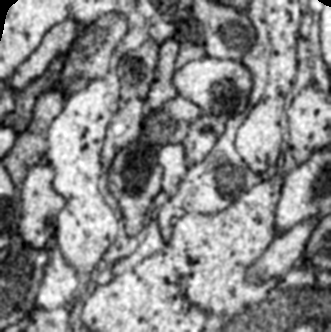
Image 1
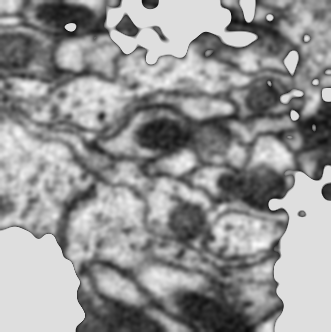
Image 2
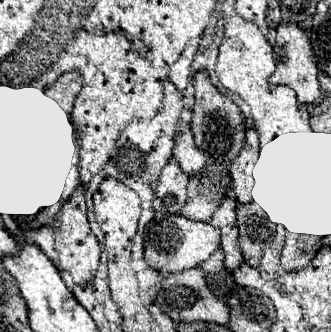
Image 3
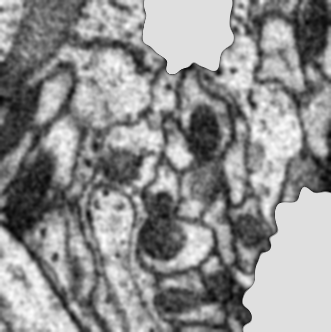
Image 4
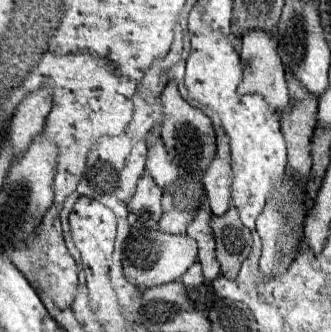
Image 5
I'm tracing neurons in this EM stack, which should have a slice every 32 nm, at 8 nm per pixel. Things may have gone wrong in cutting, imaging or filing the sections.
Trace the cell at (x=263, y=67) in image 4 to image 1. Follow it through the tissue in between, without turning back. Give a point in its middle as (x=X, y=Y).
(x=42, y=205)

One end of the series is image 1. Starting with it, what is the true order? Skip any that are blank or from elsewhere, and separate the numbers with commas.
1, 3, 5, 2, 4

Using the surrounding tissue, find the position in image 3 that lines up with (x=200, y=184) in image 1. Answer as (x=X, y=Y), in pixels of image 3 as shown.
(x=155, y=147)

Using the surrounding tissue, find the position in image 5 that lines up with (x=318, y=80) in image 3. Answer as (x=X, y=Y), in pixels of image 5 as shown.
(x=287, y=89)

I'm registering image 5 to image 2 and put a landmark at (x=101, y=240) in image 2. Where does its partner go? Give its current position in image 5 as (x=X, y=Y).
(x=76, y=93)

